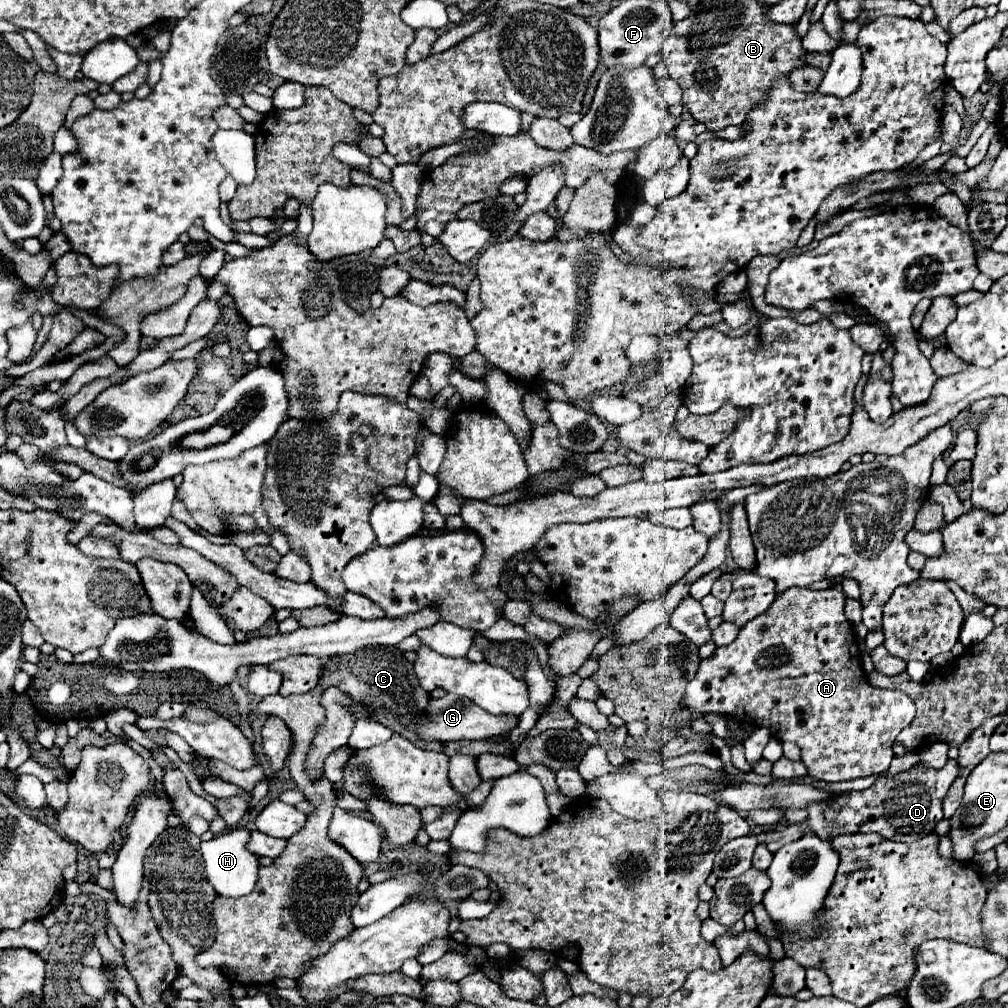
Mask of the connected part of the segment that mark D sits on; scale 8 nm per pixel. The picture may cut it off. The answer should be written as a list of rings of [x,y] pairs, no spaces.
[[[947,759],[943,769],[931,769],[915,765],[909,771],[897,775],[881,775],[865,791],[839,793],[829,803],[809,803],[807,827],[821,839],[833,839],[845,833],[869,833],[875,831],[885,839],[913,843],[923,835],[929,835],[935,825],[943,819],[941,801],[947,795],[949,787],[959,775],[959,765],[955,759]]]

